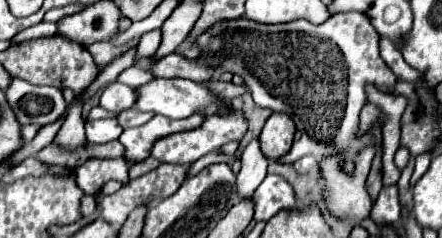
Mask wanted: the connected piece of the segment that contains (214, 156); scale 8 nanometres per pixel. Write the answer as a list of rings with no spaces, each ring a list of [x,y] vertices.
[[[218,150],[212,151],[207,155],[201,157],[194,163],[190,164],[190,171],[188,172],[186,178],[196,175],[196,173],[200,172],[208,165],[220,162],[228,162],[228,158],[224,154],[220,153]]]

